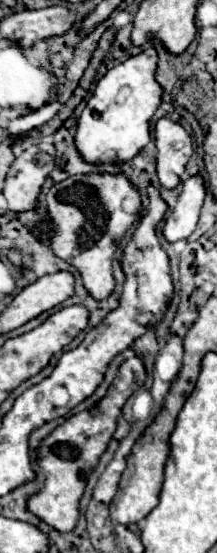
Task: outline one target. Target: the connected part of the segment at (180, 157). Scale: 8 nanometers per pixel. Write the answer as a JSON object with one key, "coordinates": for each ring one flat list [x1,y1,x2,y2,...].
{"coordinates":[[162,117,156,123,156,147,158,147,156,159,158,179,166,189,174,189,180,183,186,163,194,153,192,137,180,123]]}

